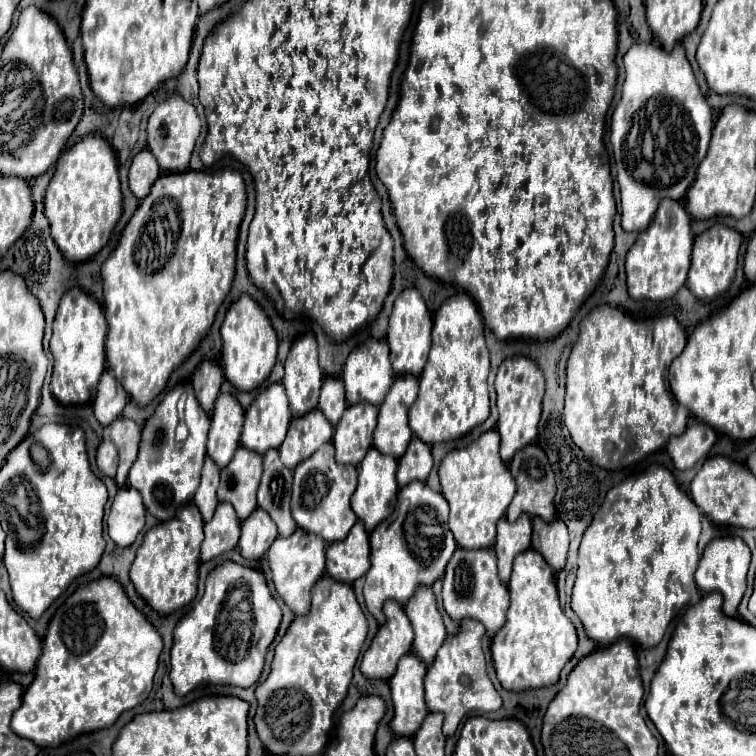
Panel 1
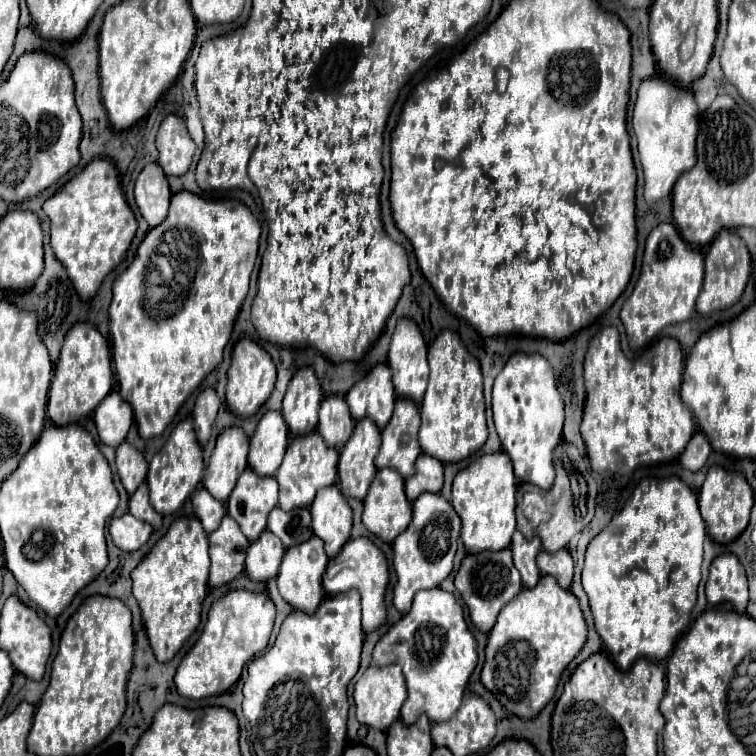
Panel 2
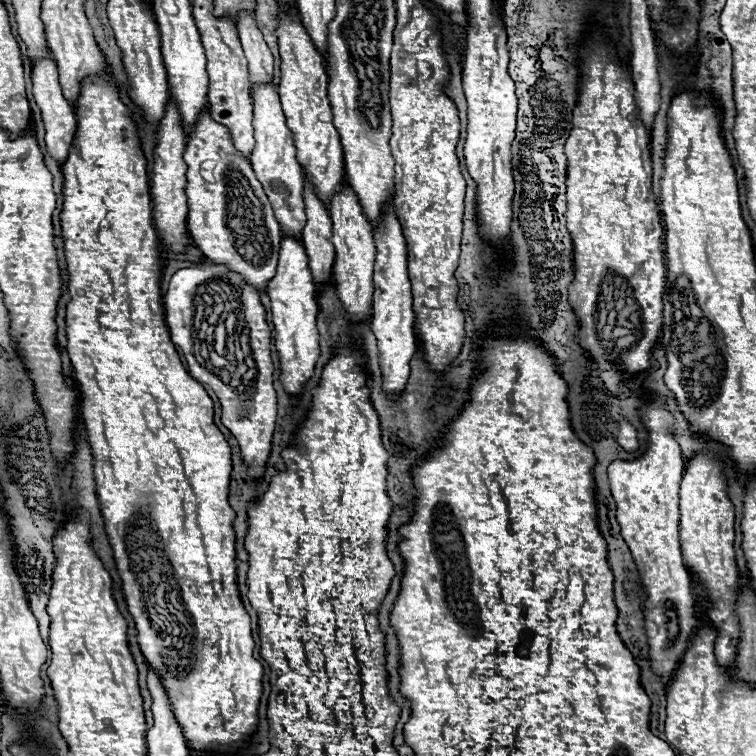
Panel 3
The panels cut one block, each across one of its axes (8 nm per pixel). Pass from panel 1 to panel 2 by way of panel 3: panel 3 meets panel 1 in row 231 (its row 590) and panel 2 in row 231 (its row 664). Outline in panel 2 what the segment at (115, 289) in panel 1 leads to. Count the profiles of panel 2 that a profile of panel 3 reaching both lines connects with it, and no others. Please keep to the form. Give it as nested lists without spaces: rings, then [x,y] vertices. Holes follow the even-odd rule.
[[[178,192],[172,196],[170,202],[170,214],[164,220],[164,224],[152,228],[146,238],[142,240],[142,244],[138,246],[136,258],[134,262],[128,266],[128,270],[114,282],[114,296],[112,296],[112,304],[110,304],[110,332],[112,332],[112,356],[114,356],[114,368],[116,368],[116,380],[118,380],[118,390],[120,396],[124,400],[130,400],[130,406],[134,408],[134,418],[136,418],[136,426],[138,432],[144,440],[160,436],[164,432],[164,428],[174,420],[176,412],[180,410],[180,406],[186,402],[186,398],[198,388],[198,384],[222,362],[224,356],[224,346],[230,340],[232,334],[232,326],[234,320],[238,316],[238,310],[248,294],[248,284],[250,284],[250,274],[258,256],[258,242],[260,242],[260,220],[250,212],[250,208],[246,204],[242,204],[240,200],[204,200],[198,194],[192,192]]]

